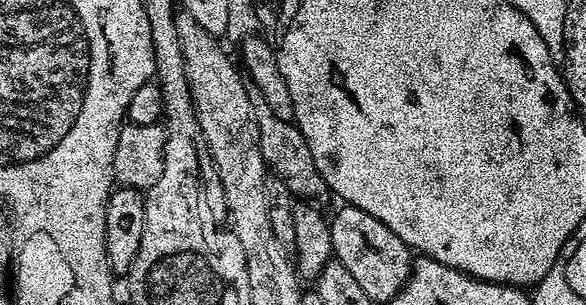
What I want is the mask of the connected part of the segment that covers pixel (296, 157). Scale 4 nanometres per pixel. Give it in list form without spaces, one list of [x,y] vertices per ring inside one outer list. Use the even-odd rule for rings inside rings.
[[[249,78],[243,79],[245,91],[248,92],[249,102],[253,104],[254,118],[257,120],[258,143],[260,144],[261,158],[266,162],[267,169],[284,180],[290,193],[297,199],[307,202],[320,202],[325,194],[329,193],[329,186],[316,168],[315,158],[304,135],[298,130],[294,122],[282,120],[276,116],[264,101],[260,88]]]

